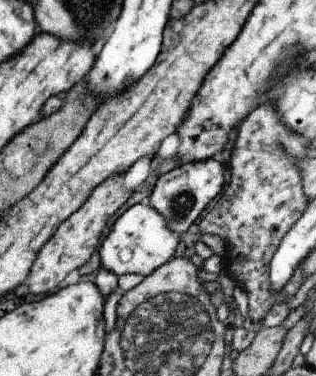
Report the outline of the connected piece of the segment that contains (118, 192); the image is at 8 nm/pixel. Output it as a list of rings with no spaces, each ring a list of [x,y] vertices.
[[[115,174],[115,176],[105,178],[104,182],[101,182],[94,190],[91,190],[87,200],[69,218],[61,222],[60,226],[57,226],[53,236],[37,252],[35,261],[27,274],[25,284],[29,293],[40,295],[57,288],[59,282],[69,272],[81,268],[85,262],[89,261],[95,246],[99,244],[101,231],[107,226],[107,220],[131,196],[131,191],[123,190],[121,184],[123,184],[123,174]]]

